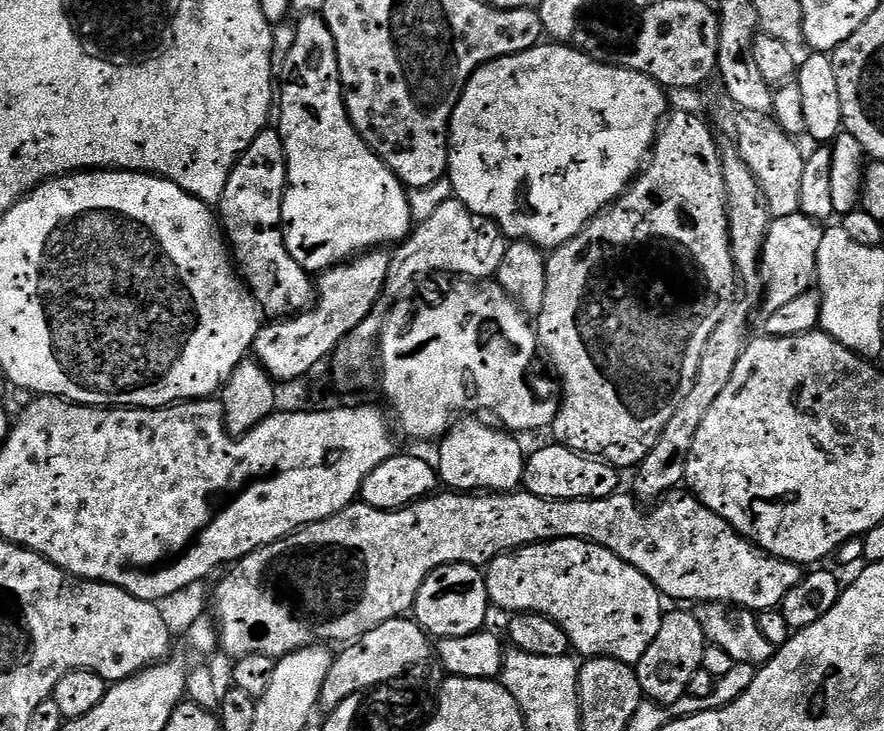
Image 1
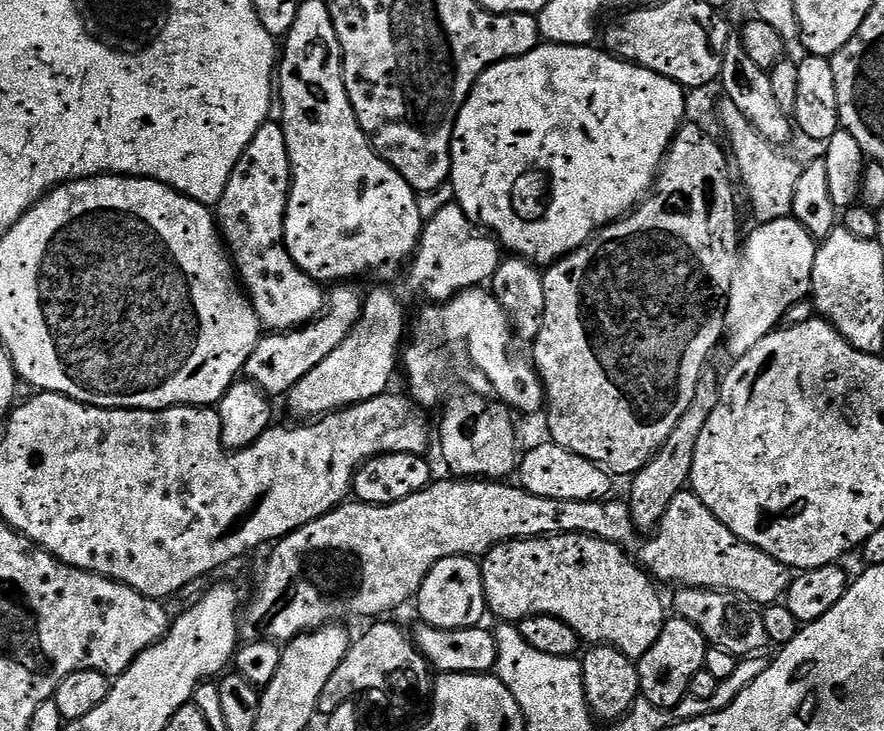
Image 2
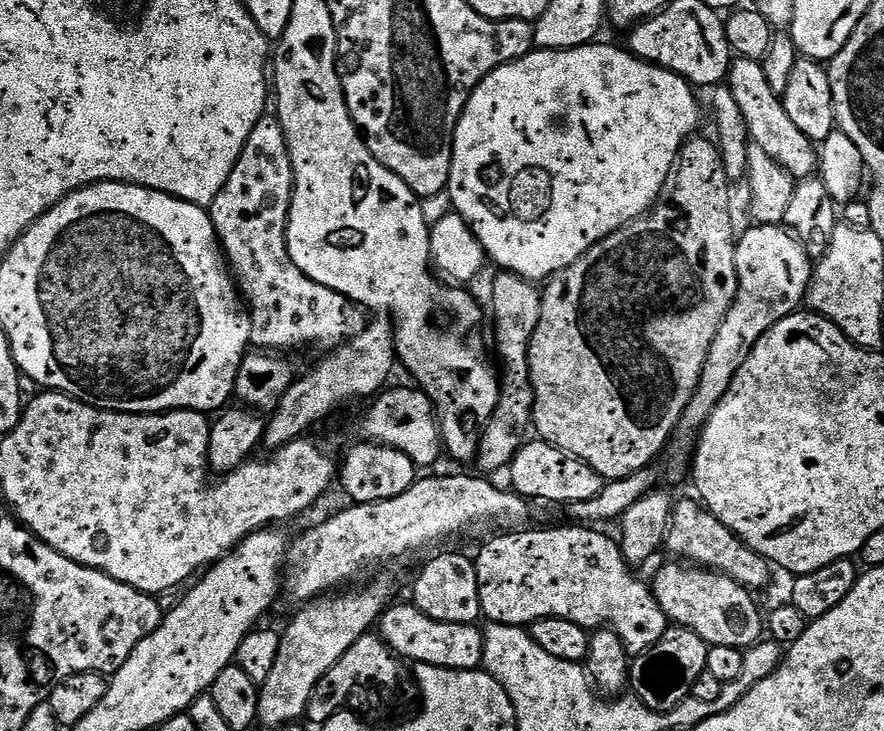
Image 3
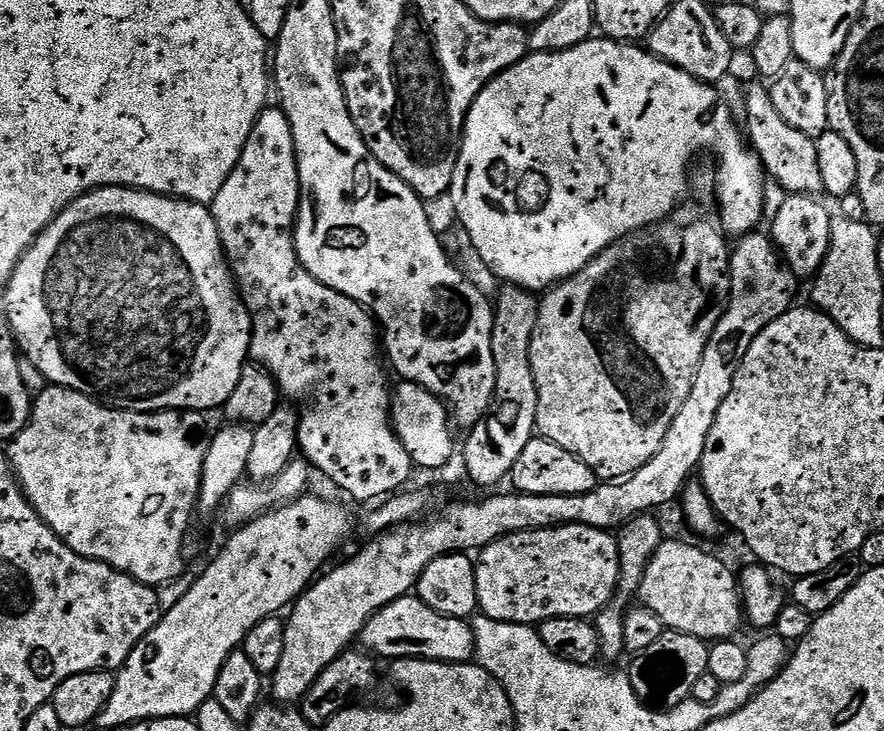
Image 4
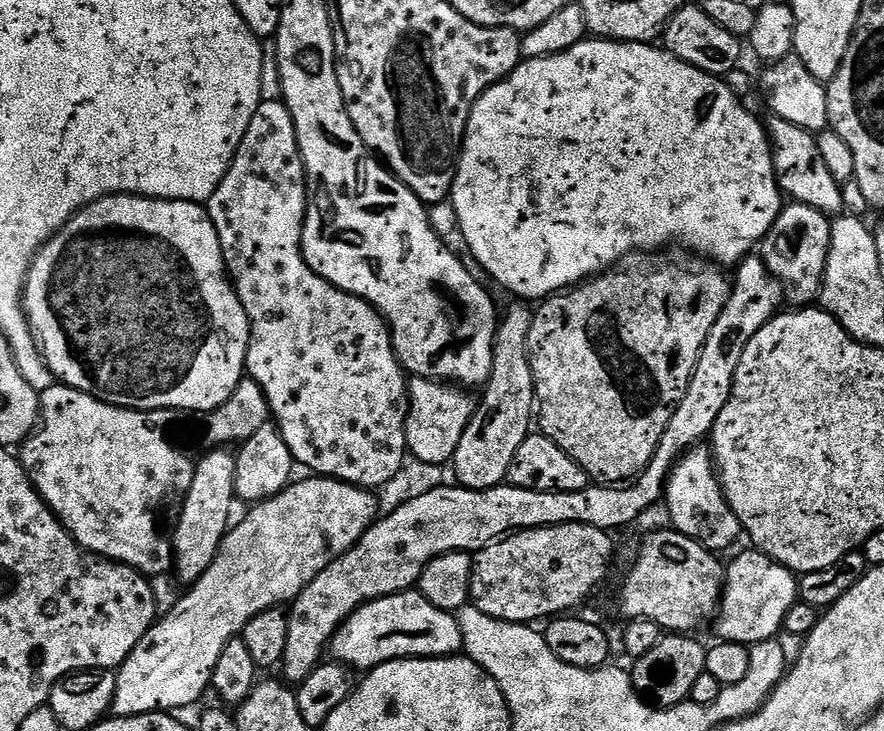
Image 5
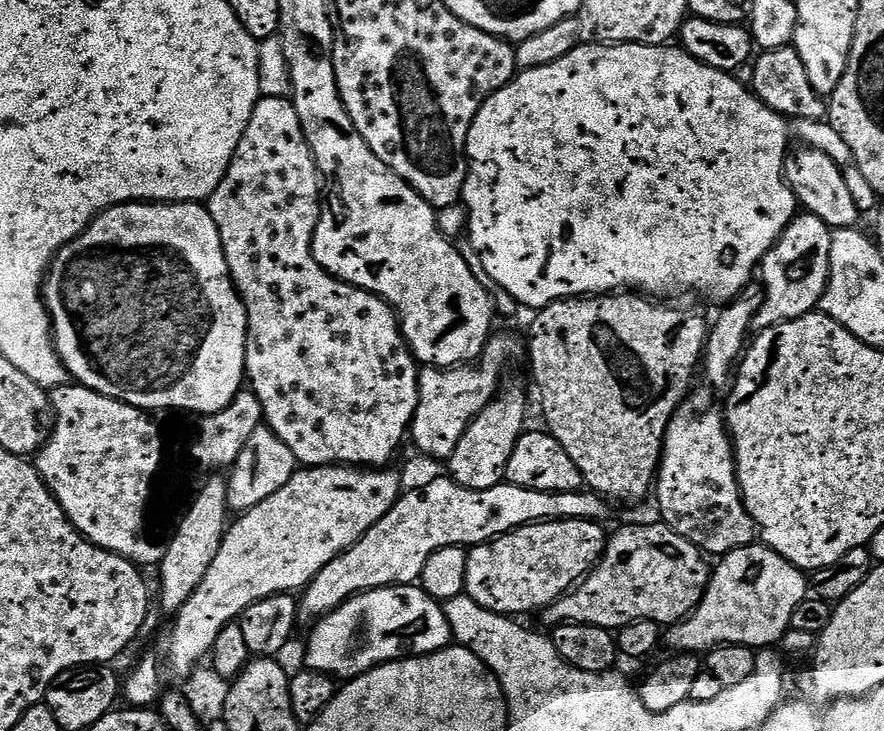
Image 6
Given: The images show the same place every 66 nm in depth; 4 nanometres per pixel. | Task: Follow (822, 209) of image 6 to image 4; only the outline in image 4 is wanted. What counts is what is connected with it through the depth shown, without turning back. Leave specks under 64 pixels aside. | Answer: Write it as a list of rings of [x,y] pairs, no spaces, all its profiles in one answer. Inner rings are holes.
[[[763,83],[760,84],[750,85],[744,96],[744,116],[748,119],[746,136],[752,151],[771,179],[780,184],[786,193],[797,196],[823,193],[825,187],[817,141],[802,134],[802,130],[794,130],[794,126],[790,126],[790,122],[786,122],[782,114],[778,114],[771,91]]]

